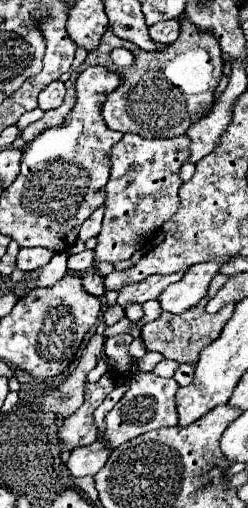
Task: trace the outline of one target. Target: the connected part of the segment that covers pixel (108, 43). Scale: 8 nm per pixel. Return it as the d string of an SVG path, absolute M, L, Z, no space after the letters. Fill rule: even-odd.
M180 16L178 22L180 22L180 36L178 36L176 42L168 44L164 52L144 52L136 44L120 40L118 36L114 36L108 30L102 36L98 50L90 52L86 56L86 60L82 62L82 66L78 66L72 72L70 80L66 82L64 104L54 108L54 110L48 110L44 114L44 118L26 126L20 132L22 140L30 142L42 130L58 126L58 124L64 122L64 118L68 116L68 112L76 104L74 82L78 78L78 72L86 70L88 66L108 66L108 68L112 68L112 72L118 72L122 76L122 86L108 96L108 102L102 108L102 116L104 116L110 130L132 132L132 134L140 134L140 136L158 136L158 138L186 134L188 126L194 124L196 120L200 120L204 116L204 110L208 110L212 106L214 90L216 90L216 86L222 78L222 66L224 64L222 64L222 58L220 58L220 54L222 54L220 44L212 36L212 32L196 28L186 16ZM114 48L130 50L134 54L132 66L128 66L128 68L114 66L112 60L110 60L110 52ZM212 54L216 54L216 62L214 62Z

